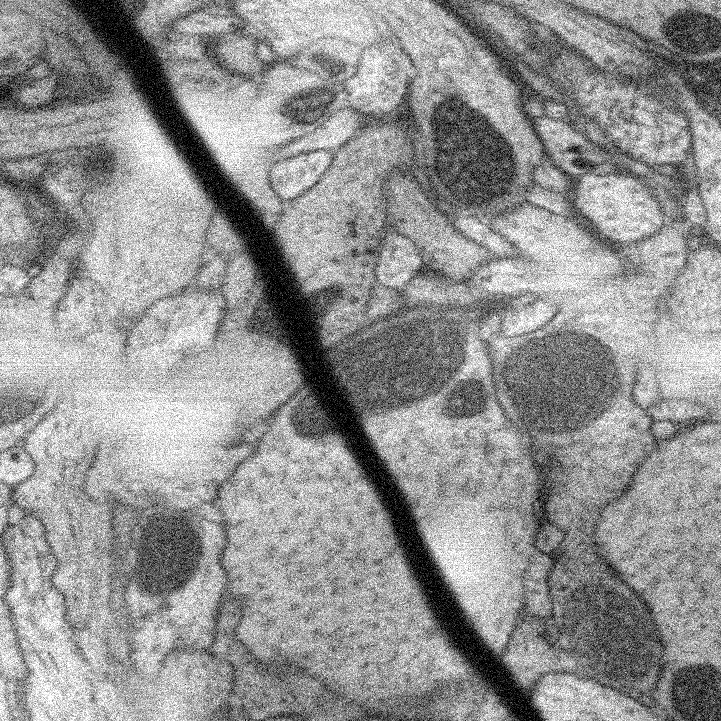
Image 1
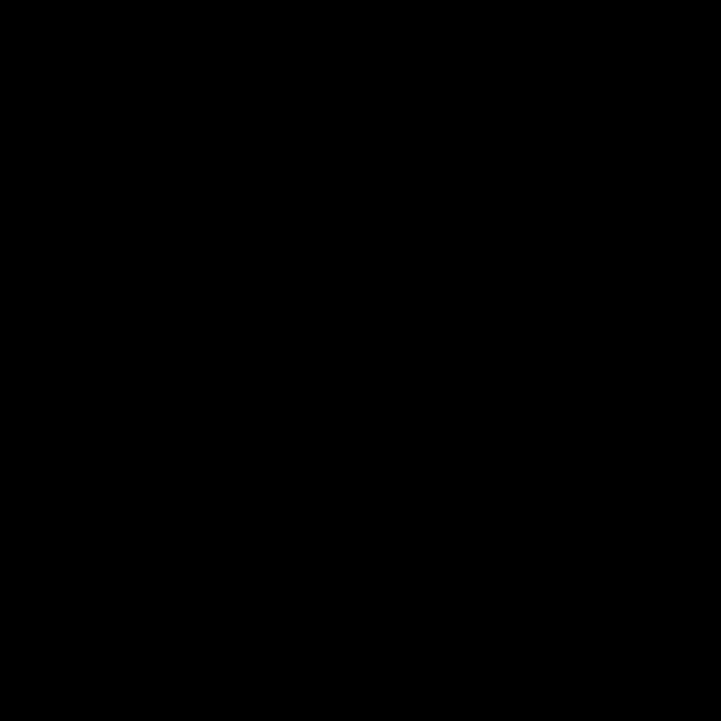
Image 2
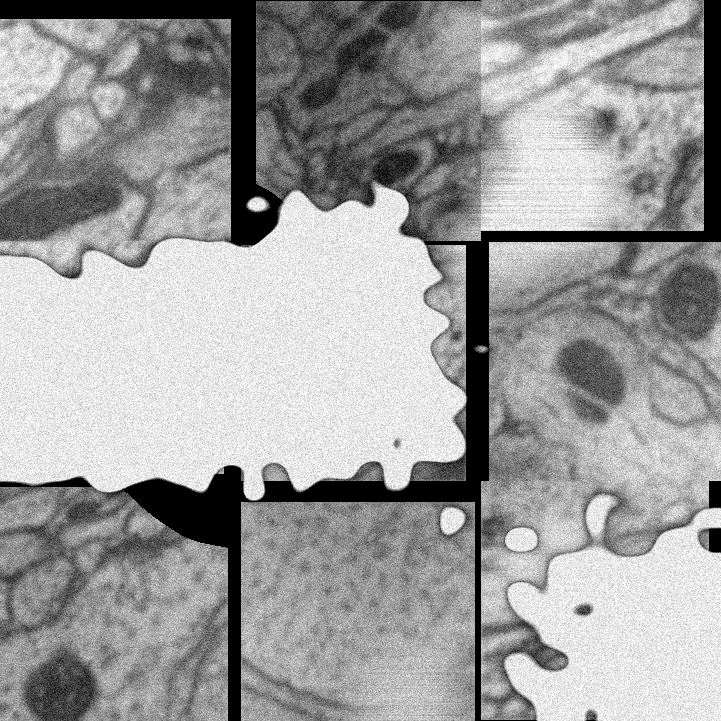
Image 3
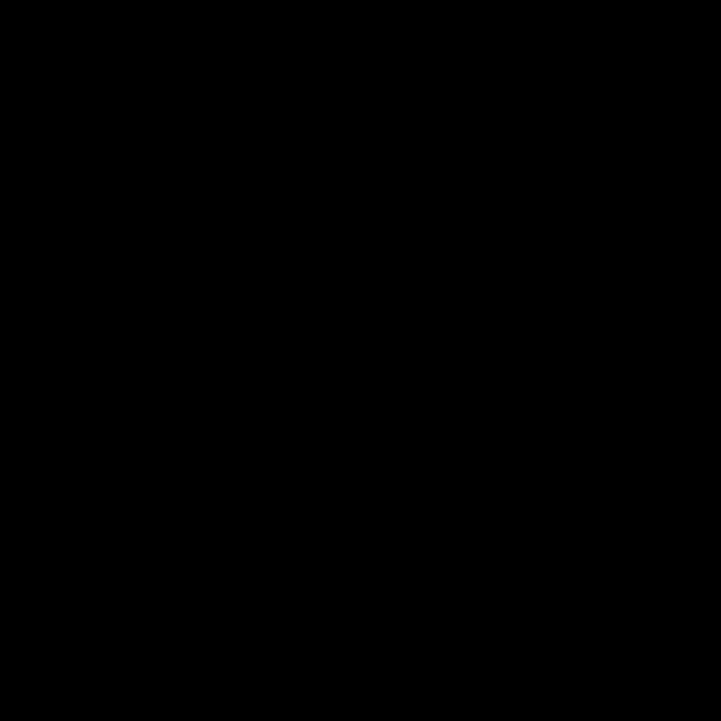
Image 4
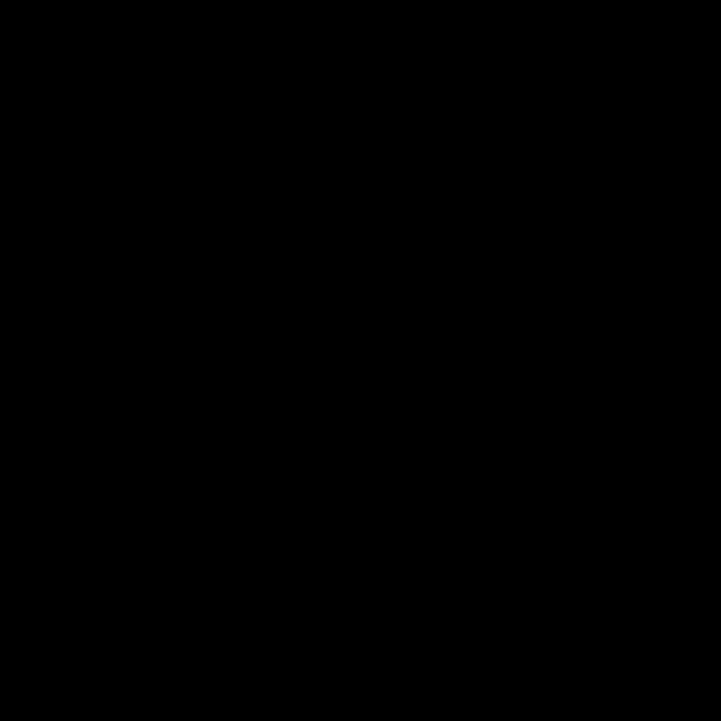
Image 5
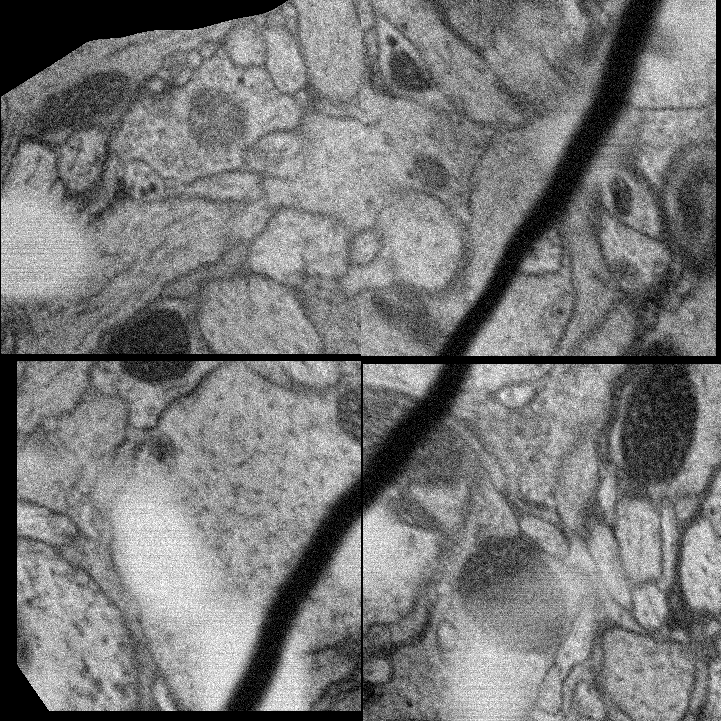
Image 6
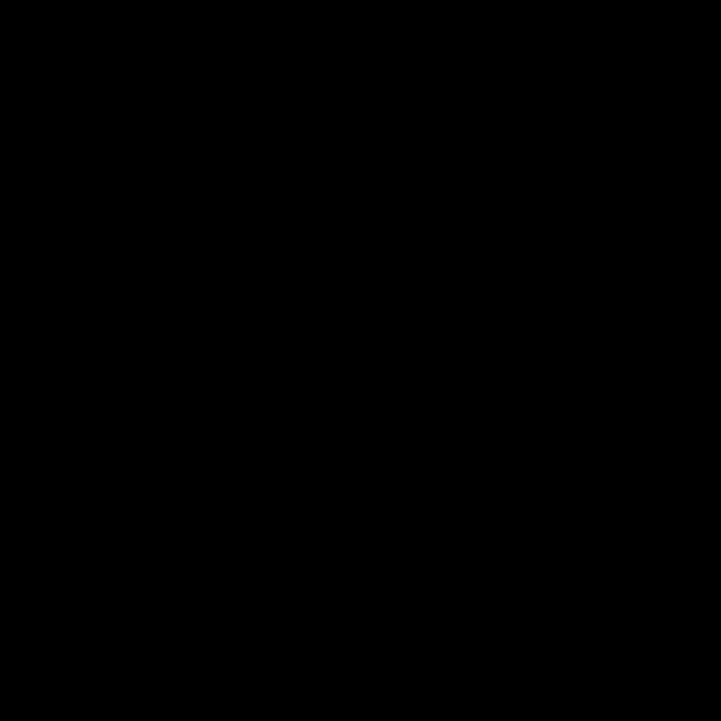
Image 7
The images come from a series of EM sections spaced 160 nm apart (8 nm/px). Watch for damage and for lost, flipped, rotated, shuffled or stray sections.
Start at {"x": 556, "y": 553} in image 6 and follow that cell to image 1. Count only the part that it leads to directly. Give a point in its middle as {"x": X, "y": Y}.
{"x": 539, "y": 314}

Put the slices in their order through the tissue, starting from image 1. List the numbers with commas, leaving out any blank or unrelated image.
1, 6, 3

